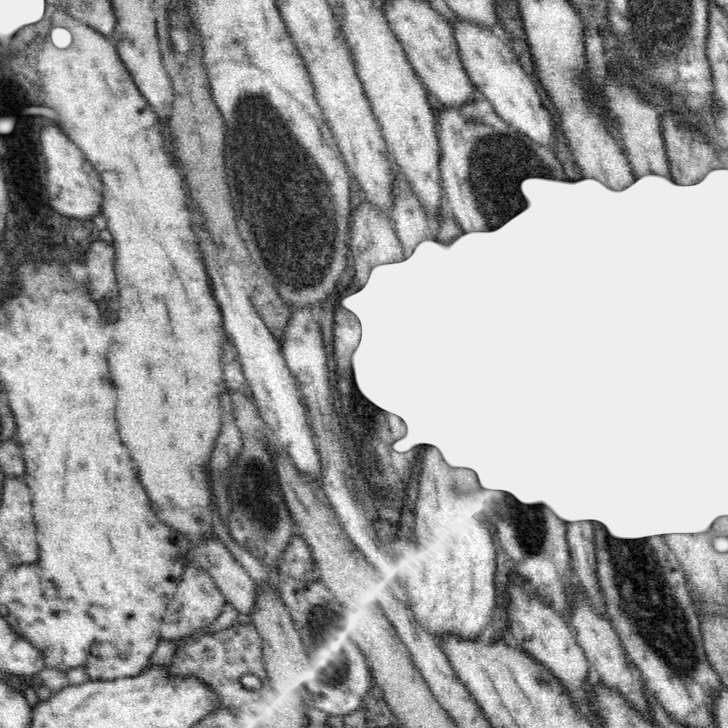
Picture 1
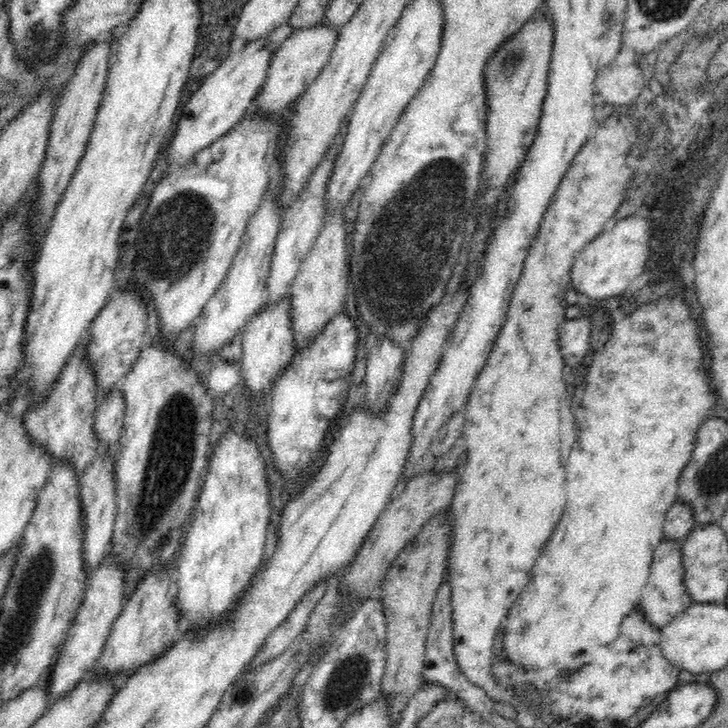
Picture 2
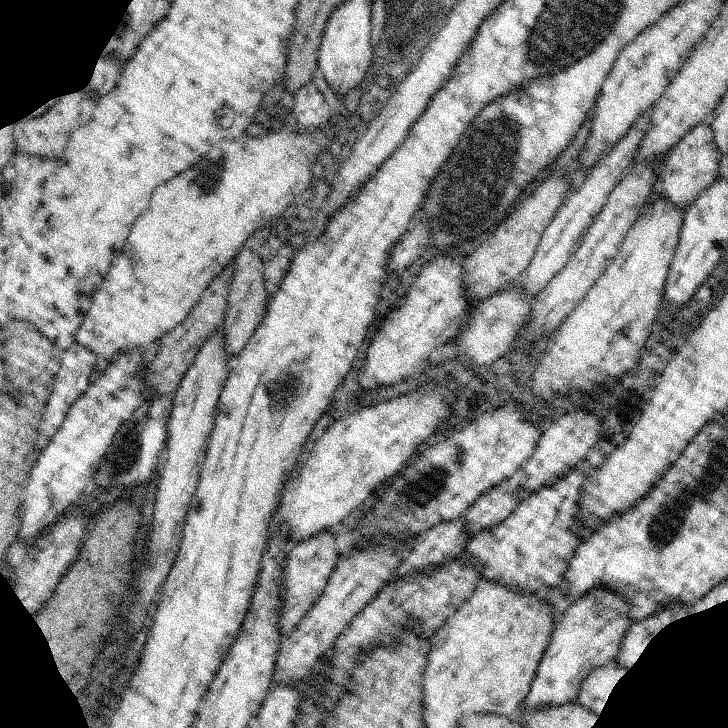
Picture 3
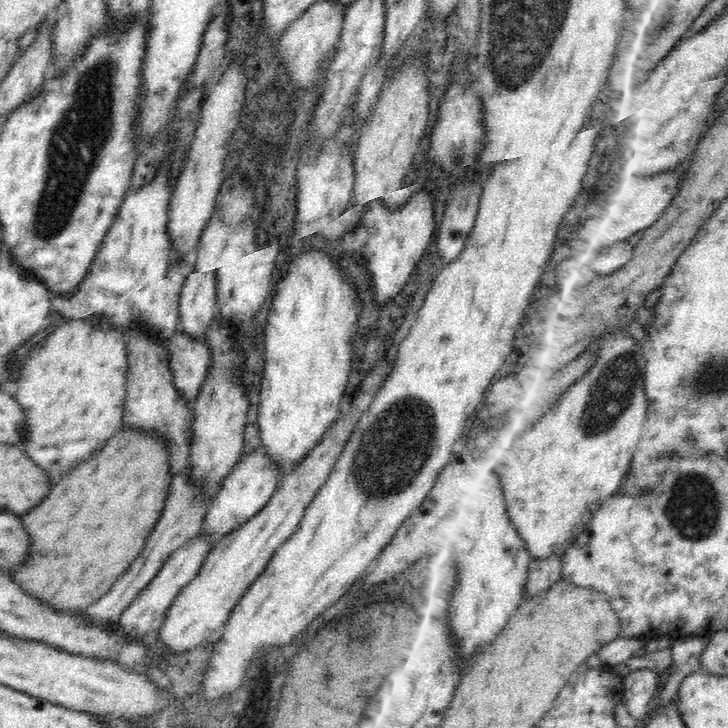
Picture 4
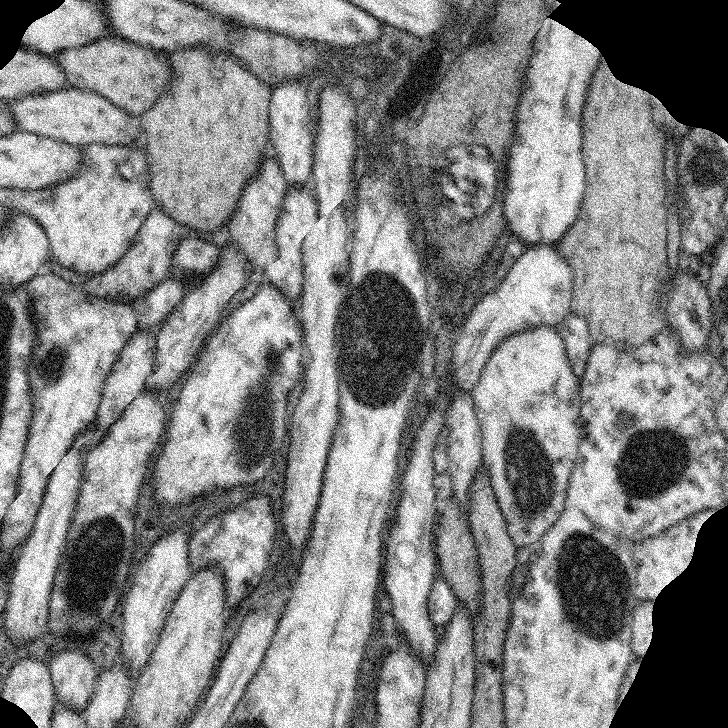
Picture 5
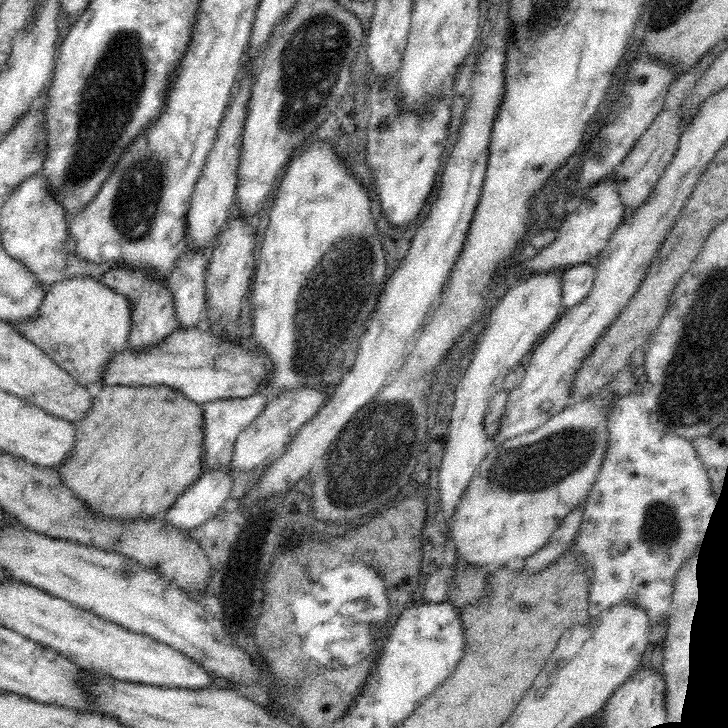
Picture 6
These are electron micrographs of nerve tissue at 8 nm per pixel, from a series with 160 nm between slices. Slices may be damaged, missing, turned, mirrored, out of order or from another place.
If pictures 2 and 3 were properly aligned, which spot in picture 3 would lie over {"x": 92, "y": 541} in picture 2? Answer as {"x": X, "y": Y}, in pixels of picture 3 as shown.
{"x": 370, "y": 615}

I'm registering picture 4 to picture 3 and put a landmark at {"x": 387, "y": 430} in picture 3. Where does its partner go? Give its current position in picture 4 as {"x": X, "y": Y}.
{"x": 304, "y": 385}

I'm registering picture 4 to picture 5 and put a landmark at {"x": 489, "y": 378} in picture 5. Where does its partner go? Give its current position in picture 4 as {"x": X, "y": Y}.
{"x": 509, "y": 468}

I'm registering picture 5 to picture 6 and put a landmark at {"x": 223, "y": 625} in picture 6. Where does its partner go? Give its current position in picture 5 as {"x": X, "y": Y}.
{"x": 387, "y": 99}

